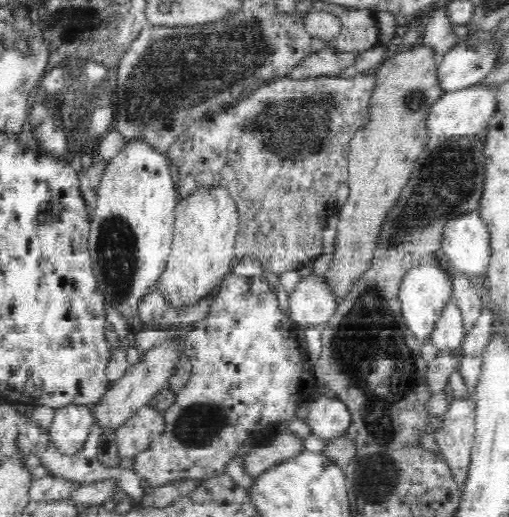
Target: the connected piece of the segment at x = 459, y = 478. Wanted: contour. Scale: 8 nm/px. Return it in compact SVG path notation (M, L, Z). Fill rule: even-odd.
M472 398L468 399L451 399L448 407L448 412L443 416L443 423L440 425L432 426L430 431L442 449L442 460L446 463L447 468L450 469L452 477L463 491L465 485L469 481L470 470L473 466L473 449L475 445L475 437L477 431L477 424L475 421L475 409L477 404Z

